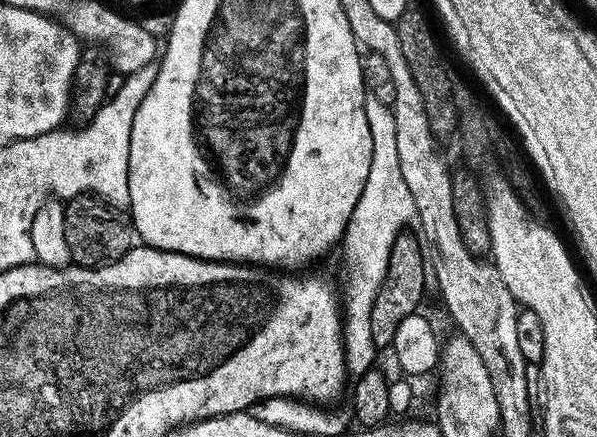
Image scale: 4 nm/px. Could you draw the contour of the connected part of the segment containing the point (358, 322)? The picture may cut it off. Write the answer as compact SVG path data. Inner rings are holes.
M372 92L364 95L365 114L369 123L373 148L370 154L369 174L365 187L347 223L350 248L345 256L345 276L343 278L343 342L345 365L350 377L358 378L374 367L375 354L379 348L371 334L371 312L376 302L380 286L386 278L387 257L394 238L402 233L407 222L416 219L416 204L409 192L409 186L401 175L398 159L396 121L391 109Z

